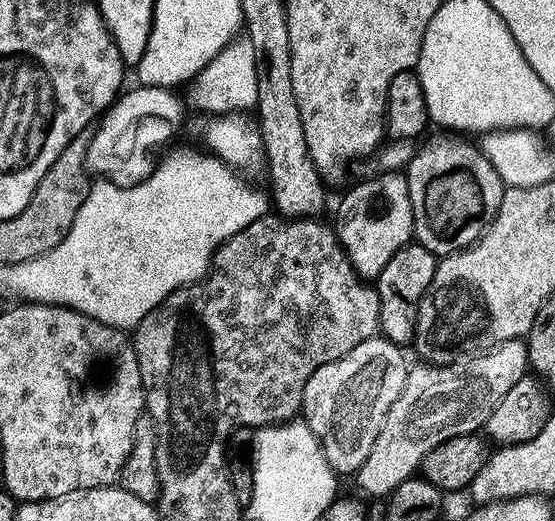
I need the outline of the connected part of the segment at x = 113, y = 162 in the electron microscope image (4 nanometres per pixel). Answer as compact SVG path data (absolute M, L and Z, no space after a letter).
M149 85L135 88L129 93L121 92L108 106L98 124L91 130L88 149L84 155L84 164L89 174L125 187L137 185L152 173L156 149L162 148L179 131L180 124L184 121L184 109L186 110L185 102L181 98L180 102L172 89Z

